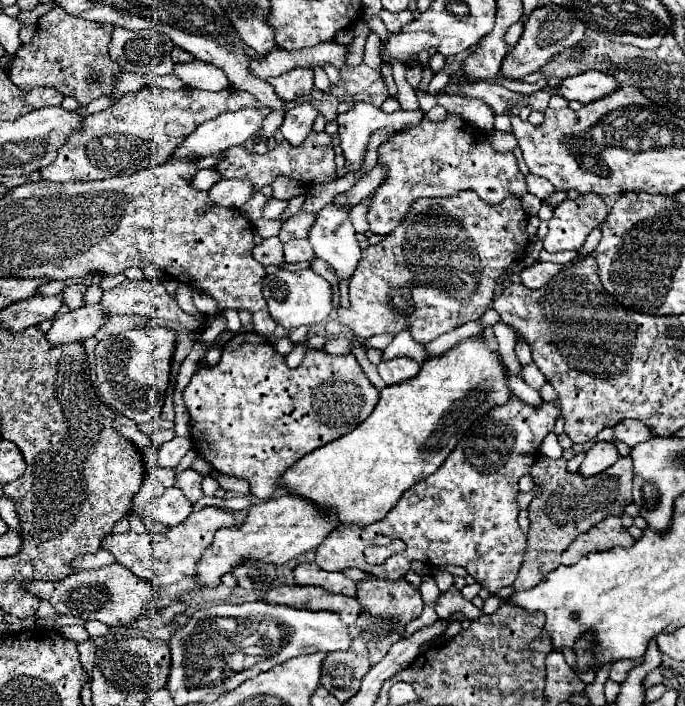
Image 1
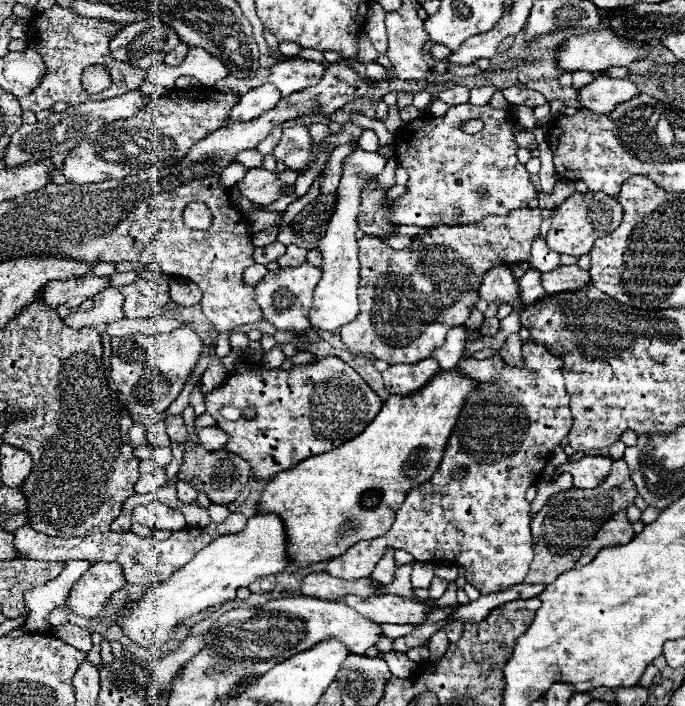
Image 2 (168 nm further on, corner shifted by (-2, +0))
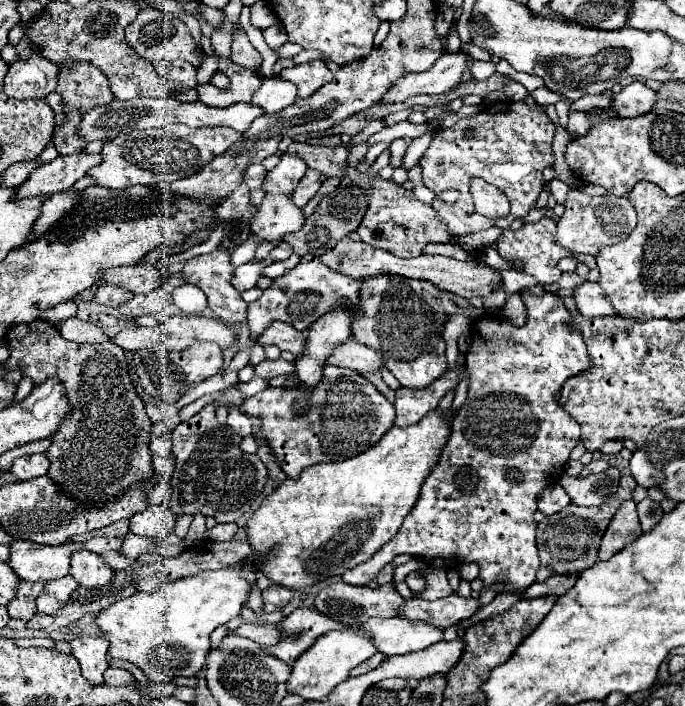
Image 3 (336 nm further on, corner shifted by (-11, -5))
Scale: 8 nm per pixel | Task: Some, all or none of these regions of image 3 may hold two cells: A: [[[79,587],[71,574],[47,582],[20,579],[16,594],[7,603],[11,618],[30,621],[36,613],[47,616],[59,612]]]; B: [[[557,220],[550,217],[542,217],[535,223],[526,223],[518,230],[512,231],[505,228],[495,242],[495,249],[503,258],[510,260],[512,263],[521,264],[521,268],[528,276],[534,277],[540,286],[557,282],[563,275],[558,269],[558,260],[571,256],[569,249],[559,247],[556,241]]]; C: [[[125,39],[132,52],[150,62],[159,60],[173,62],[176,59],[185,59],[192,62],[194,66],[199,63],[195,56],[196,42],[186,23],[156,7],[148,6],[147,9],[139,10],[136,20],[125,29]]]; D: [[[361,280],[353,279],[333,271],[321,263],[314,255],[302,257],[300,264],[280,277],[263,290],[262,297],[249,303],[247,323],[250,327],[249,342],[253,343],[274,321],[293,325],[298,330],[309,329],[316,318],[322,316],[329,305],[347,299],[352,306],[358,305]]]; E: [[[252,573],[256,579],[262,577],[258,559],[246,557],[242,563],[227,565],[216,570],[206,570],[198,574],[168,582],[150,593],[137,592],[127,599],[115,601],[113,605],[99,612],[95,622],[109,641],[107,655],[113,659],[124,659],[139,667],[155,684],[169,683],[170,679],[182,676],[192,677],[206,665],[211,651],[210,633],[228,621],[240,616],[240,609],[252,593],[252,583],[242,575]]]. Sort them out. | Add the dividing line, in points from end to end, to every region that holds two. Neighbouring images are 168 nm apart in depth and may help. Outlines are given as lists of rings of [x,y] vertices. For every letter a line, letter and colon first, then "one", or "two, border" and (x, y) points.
A: two, border (46, 582), (35, 598), (37, 612)
B: one
C: one
D: one
E: one

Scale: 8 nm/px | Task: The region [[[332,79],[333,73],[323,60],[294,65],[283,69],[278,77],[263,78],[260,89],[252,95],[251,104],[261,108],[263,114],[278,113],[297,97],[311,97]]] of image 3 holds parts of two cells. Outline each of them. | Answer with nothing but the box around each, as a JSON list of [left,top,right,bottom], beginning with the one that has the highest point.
[[278,60,333,98],[251,77,297,114]]

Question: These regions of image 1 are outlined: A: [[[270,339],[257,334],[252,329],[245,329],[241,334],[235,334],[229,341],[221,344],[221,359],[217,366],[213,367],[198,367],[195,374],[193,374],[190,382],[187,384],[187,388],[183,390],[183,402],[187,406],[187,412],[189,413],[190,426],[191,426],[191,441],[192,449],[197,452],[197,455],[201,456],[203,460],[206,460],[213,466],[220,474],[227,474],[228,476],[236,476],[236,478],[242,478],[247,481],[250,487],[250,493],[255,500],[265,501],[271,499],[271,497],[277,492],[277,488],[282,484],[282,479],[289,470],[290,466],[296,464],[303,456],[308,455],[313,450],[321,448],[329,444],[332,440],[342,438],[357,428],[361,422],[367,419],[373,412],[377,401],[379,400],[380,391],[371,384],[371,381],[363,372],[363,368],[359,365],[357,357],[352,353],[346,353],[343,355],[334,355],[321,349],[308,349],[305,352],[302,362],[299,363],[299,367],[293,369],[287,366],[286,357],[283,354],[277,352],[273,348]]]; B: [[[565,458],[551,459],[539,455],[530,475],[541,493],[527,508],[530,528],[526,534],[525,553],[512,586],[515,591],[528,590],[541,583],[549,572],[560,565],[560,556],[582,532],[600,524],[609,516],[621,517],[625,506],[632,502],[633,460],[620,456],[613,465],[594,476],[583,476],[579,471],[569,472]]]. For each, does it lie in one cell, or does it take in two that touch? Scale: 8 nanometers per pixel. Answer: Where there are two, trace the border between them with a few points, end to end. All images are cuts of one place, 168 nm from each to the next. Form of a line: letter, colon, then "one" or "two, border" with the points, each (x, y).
A: one
B: one

